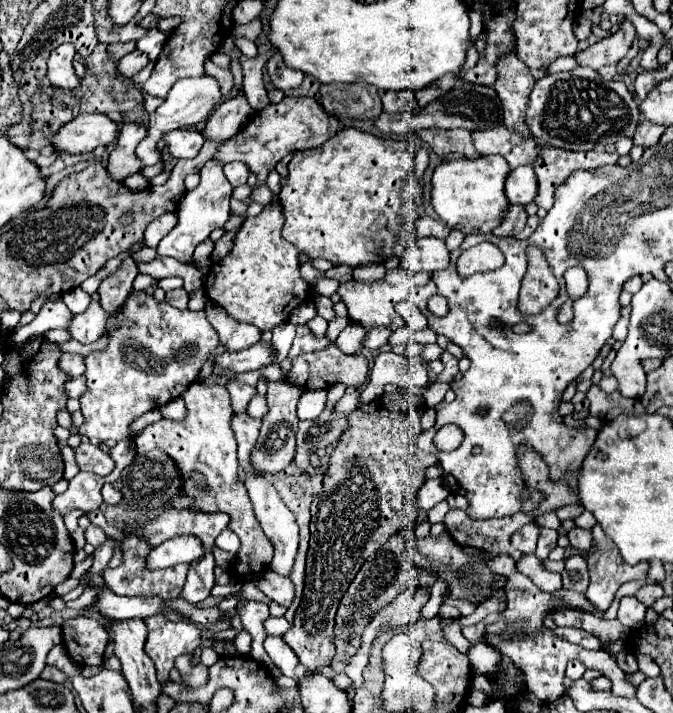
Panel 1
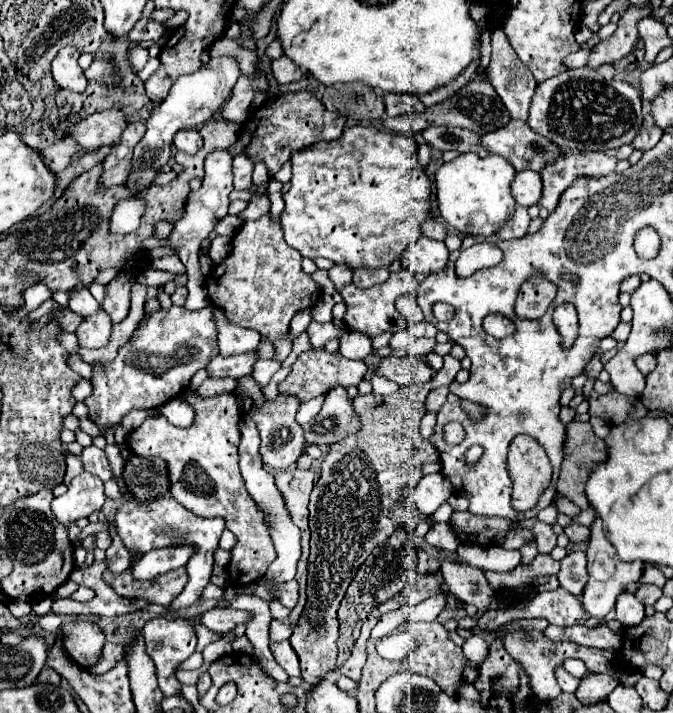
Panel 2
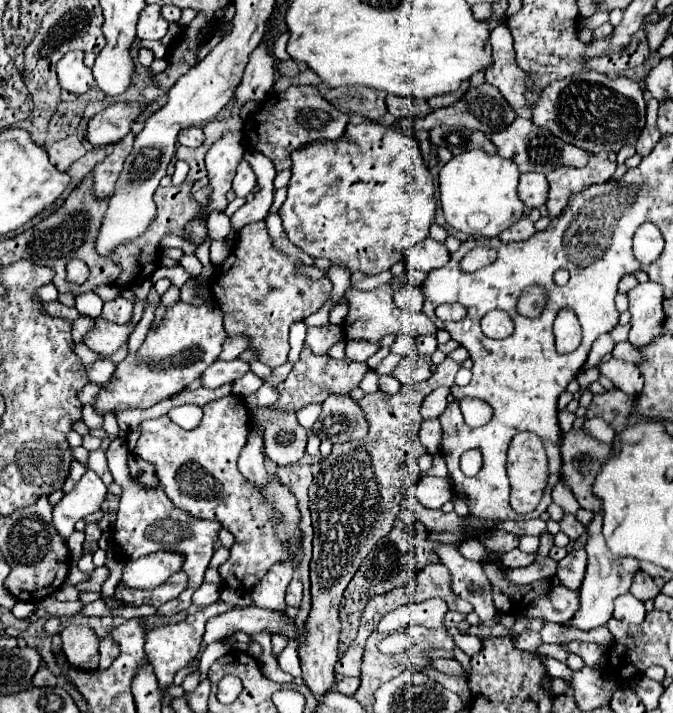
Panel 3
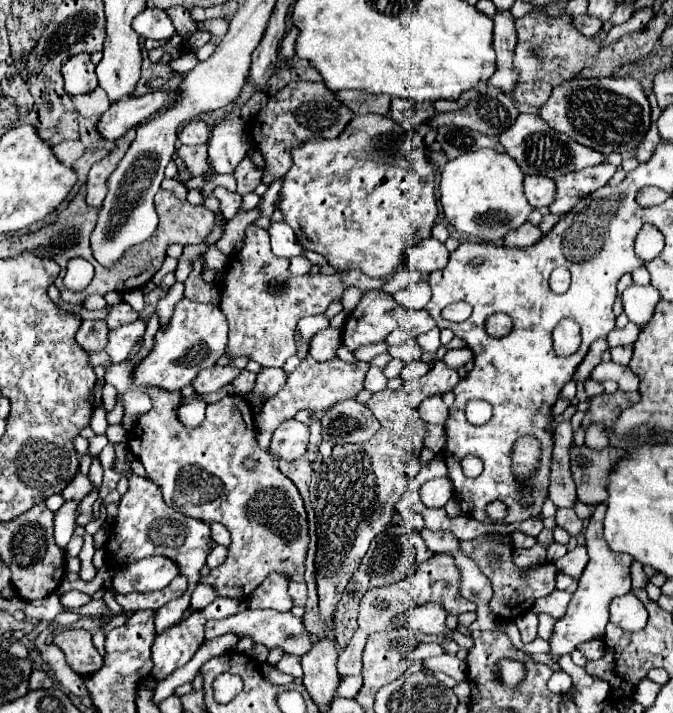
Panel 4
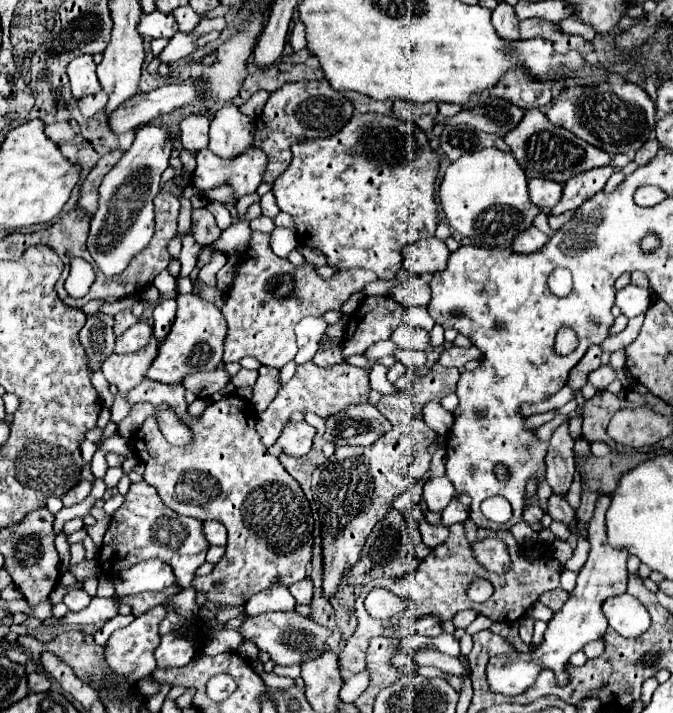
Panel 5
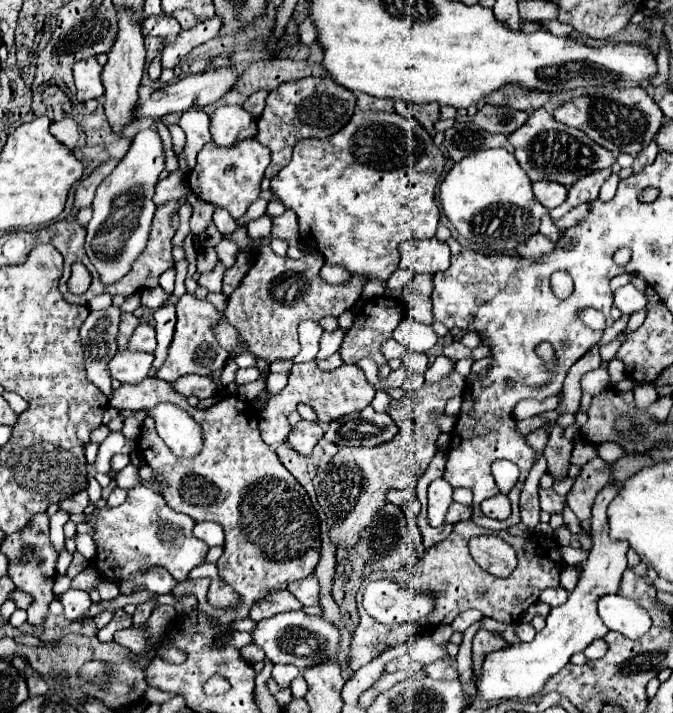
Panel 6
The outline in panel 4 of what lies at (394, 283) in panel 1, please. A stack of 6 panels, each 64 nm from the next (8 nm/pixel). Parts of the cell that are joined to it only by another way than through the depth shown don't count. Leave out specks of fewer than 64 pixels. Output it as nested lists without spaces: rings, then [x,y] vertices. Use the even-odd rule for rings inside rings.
[[[382,290],[364,292],[344,324],[342,342],[350,350],[370,342],[384,342],[384,338],[398,328],[396,306],[396,300]]]

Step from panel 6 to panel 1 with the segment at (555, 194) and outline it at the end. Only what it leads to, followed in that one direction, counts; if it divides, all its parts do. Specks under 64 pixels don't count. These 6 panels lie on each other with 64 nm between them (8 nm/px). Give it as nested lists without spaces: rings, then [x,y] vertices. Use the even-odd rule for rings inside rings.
[[[530,166],[512,168],[508,172],[508,180],[504,184],[504,194],[510,204],[528,204],[536,196],[536,176]]]

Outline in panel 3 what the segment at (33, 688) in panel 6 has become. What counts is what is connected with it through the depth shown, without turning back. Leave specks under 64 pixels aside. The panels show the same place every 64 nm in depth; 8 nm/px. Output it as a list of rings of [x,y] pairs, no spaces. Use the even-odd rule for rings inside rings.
[[[42,666],[42,668],[36,672],[32,684],[34,684],[34,686],[54,686],[54,684],[56,684],[56,676],[54,676],[54,672],[50,672],[46,666]]]

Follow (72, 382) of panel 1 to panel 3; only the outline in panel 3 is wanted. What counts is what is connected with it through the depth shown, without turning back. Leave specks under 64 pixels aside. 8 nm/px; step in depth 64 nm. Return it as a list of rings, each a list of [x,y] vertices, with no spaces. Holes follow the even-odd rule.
[[[89,382],[78,392],[78,398],[83,405],[93,405],[99,391],[99,384]]]

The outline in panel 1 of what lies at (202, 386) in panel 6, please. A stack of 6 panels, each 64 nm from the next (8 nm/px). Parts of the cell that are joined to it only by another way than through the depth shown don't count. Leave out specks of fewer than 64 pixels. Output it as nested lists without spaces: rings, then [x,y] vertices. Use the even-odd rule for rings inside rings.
[[[256,342],[254,346],[240,350],[240,352],[226,352],[222,356],[216,358],[216,362],[222,368],[230,368],[234,372],[248,372],[248,370],[258,370],[264,368],[268,364],[272,364],[276,360],[274,354],[274,346],[264,344],[264,342]]]

